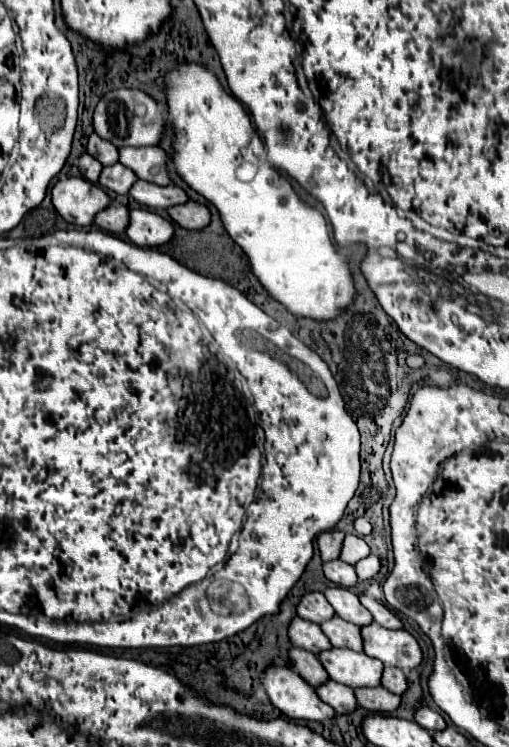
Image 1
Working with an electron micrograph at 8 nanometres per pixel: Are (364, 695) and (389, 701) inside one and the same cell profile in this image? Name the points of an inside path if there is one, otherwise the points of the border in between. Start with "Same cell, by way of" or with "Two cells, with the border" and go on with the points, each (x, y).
Same cell, by way of (377, 693)

